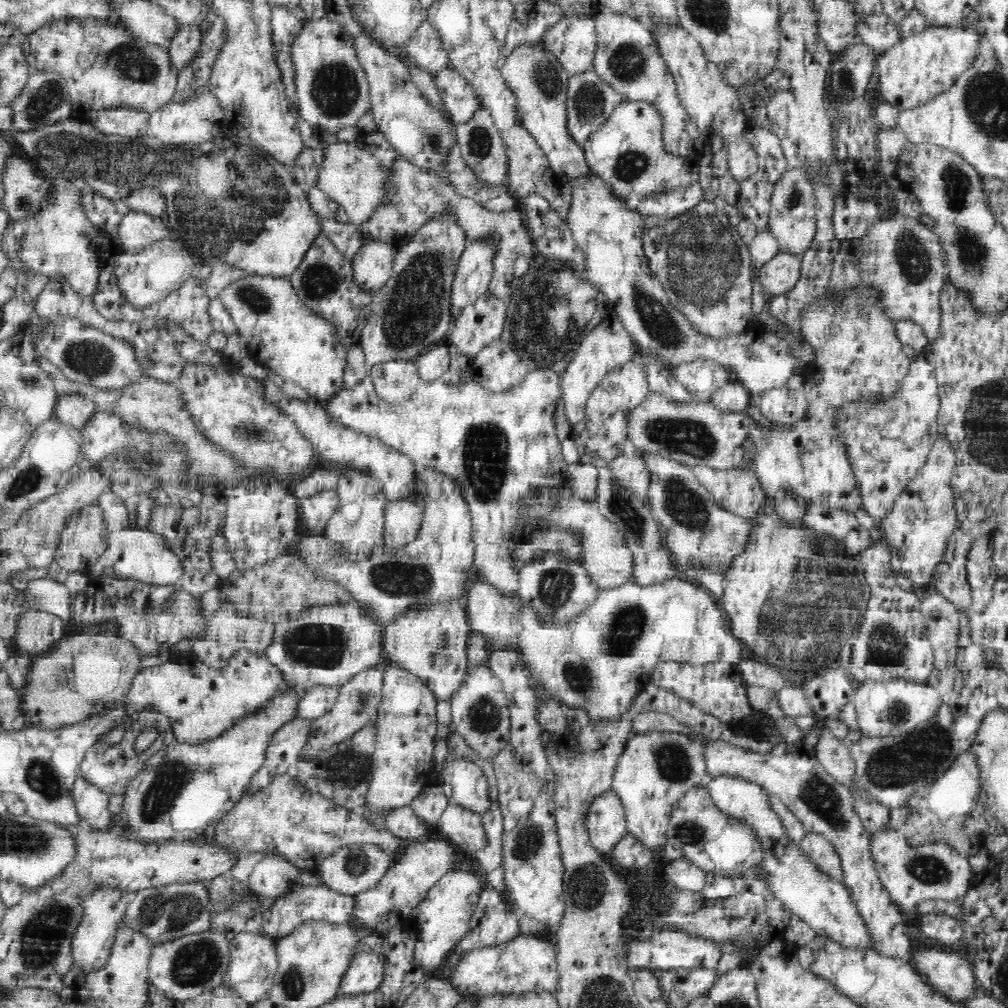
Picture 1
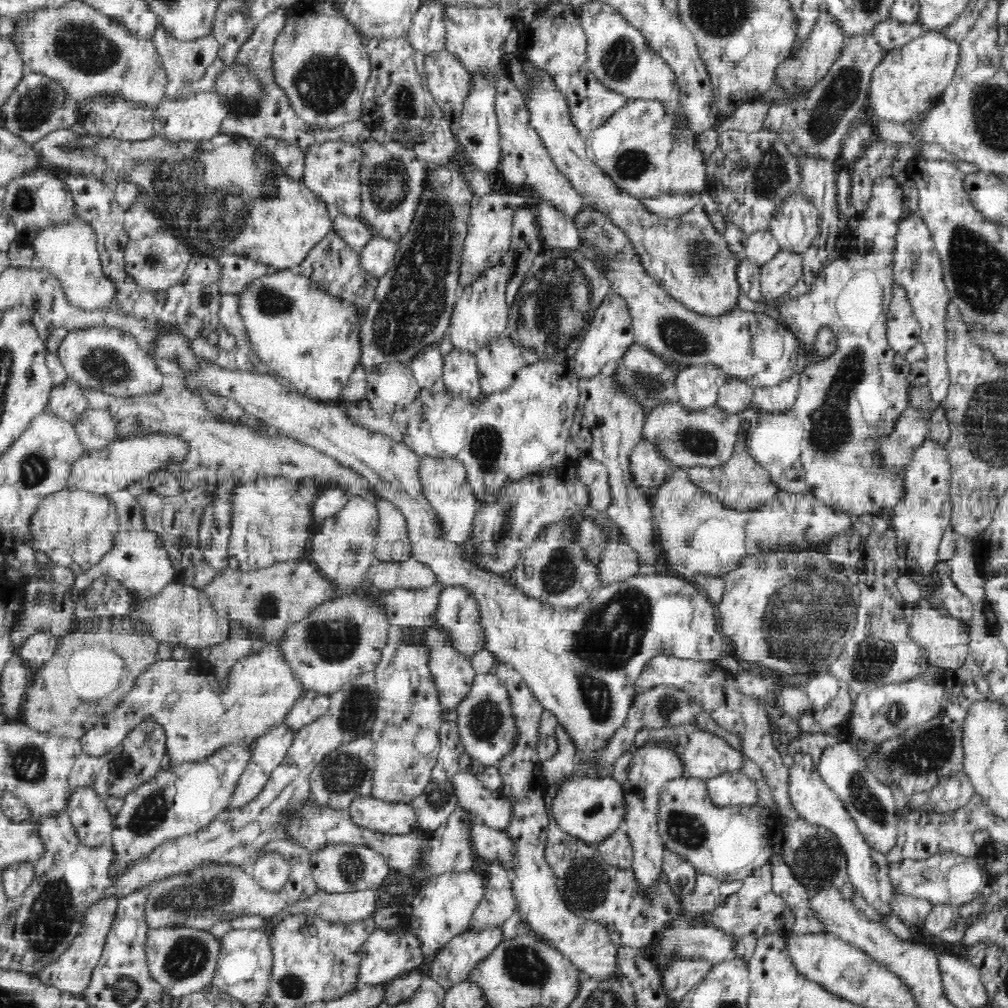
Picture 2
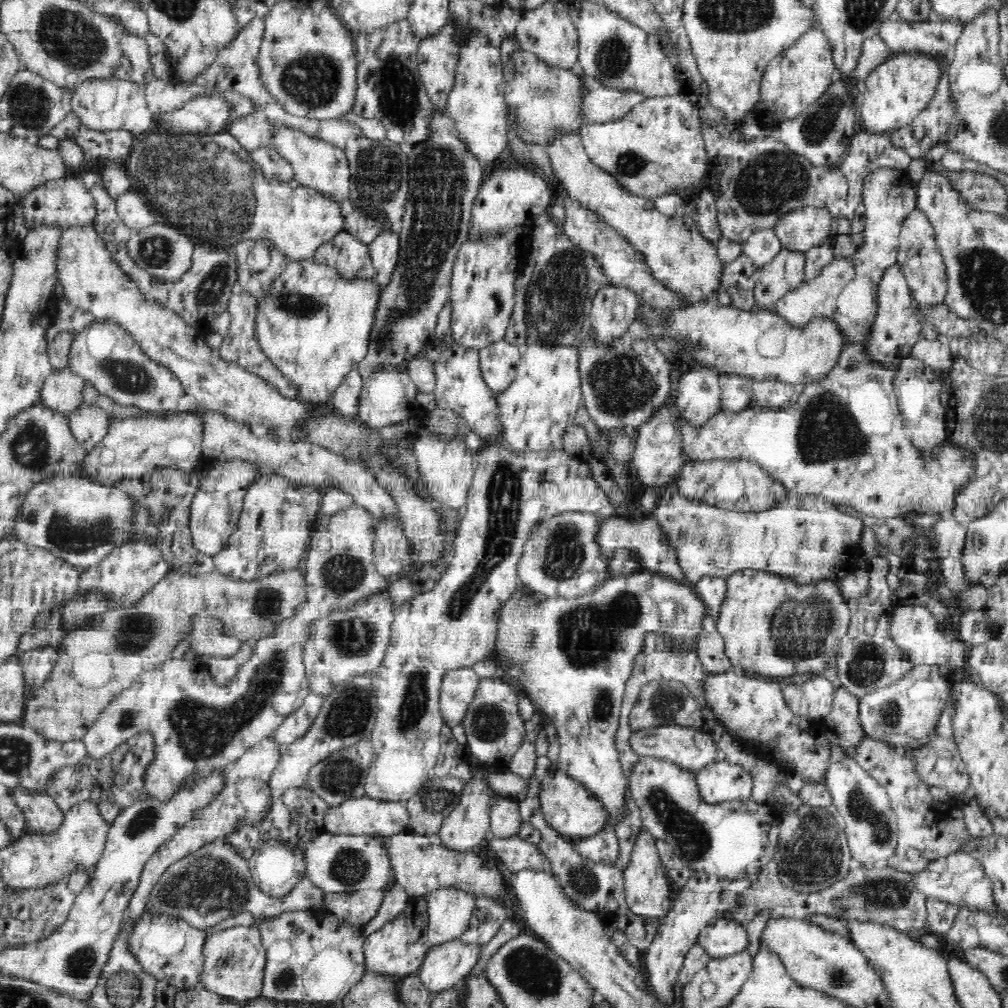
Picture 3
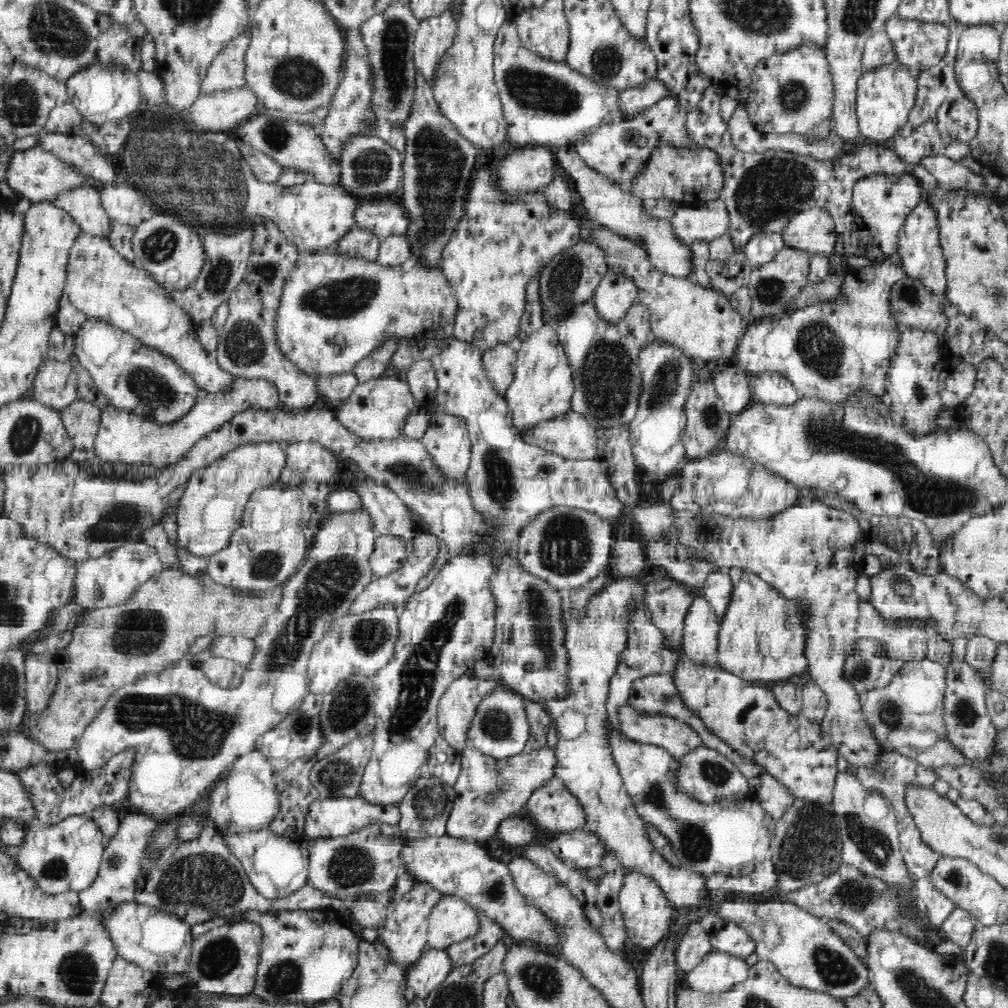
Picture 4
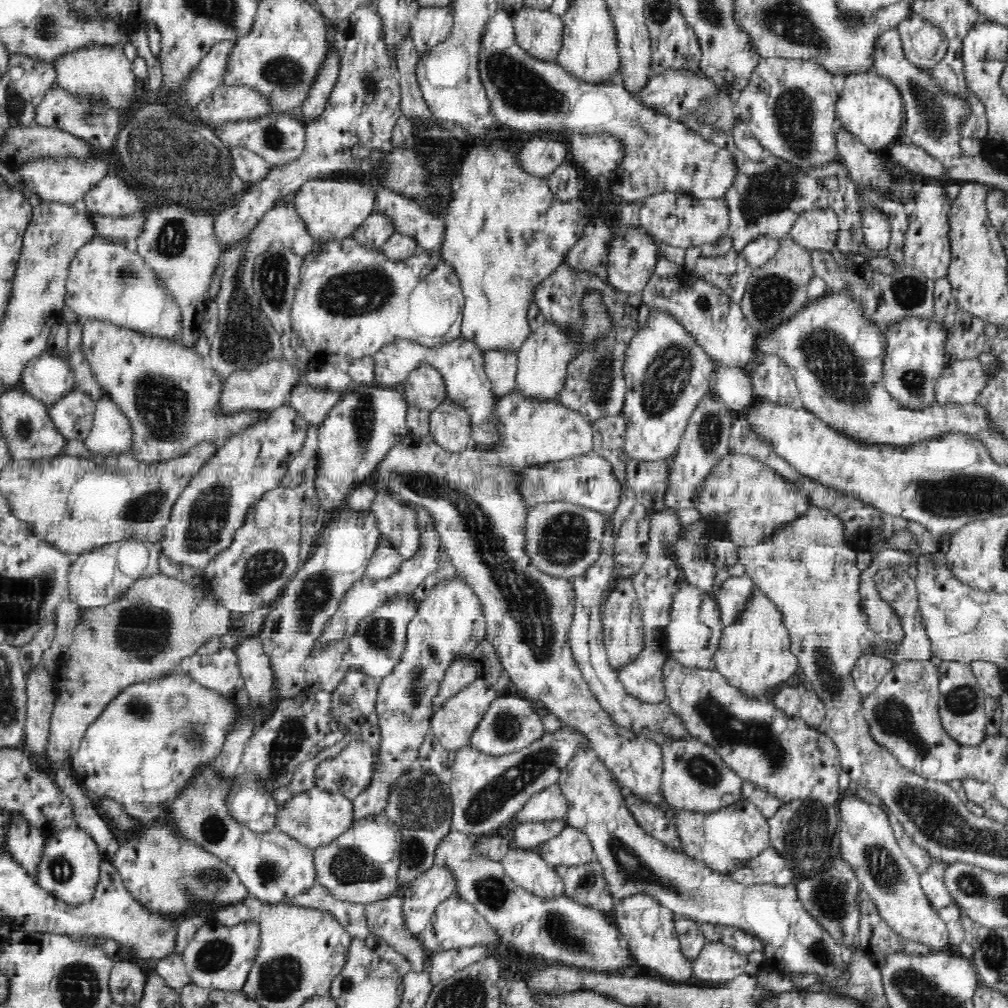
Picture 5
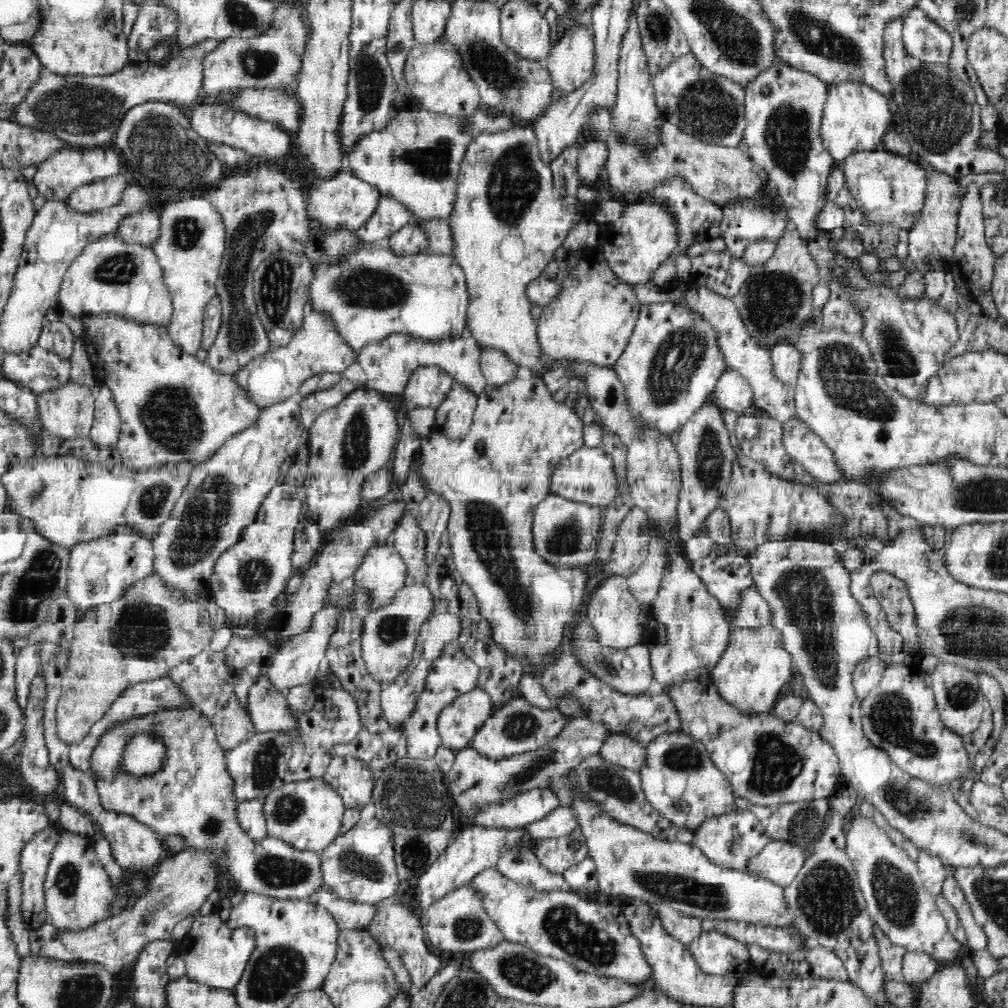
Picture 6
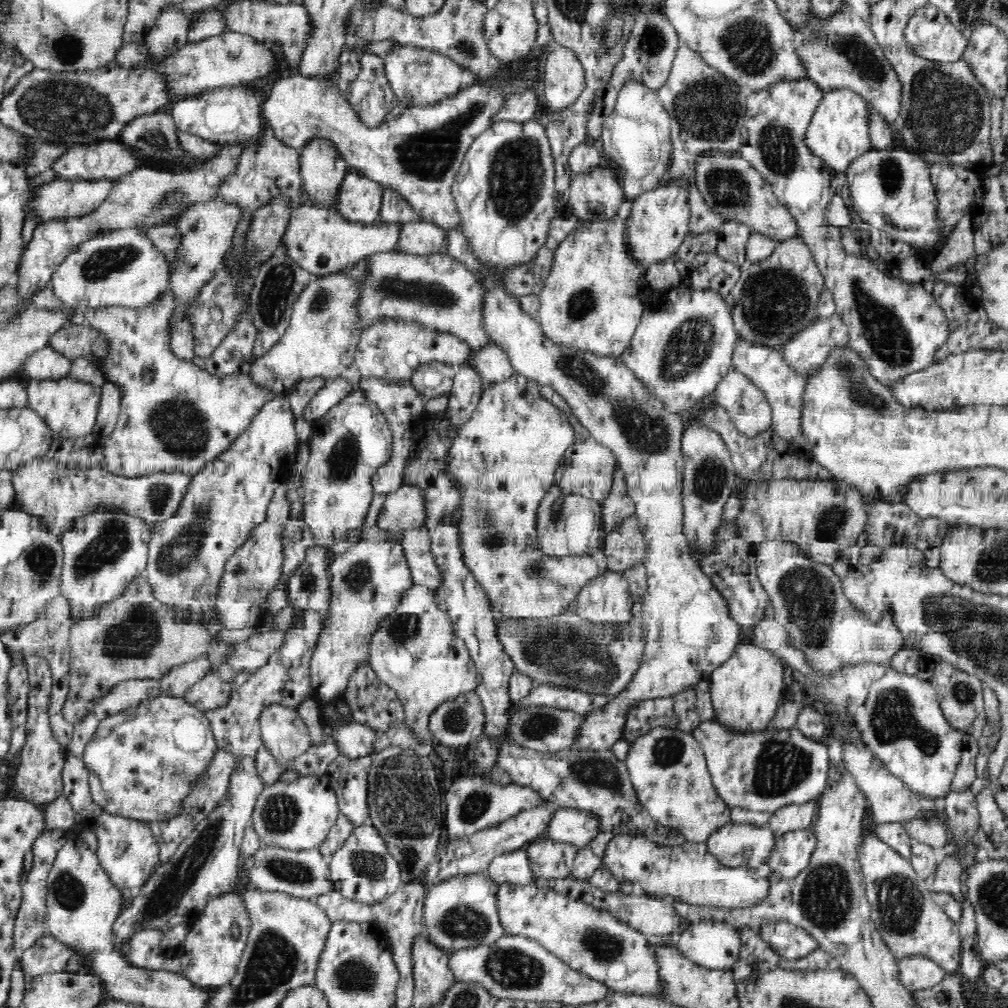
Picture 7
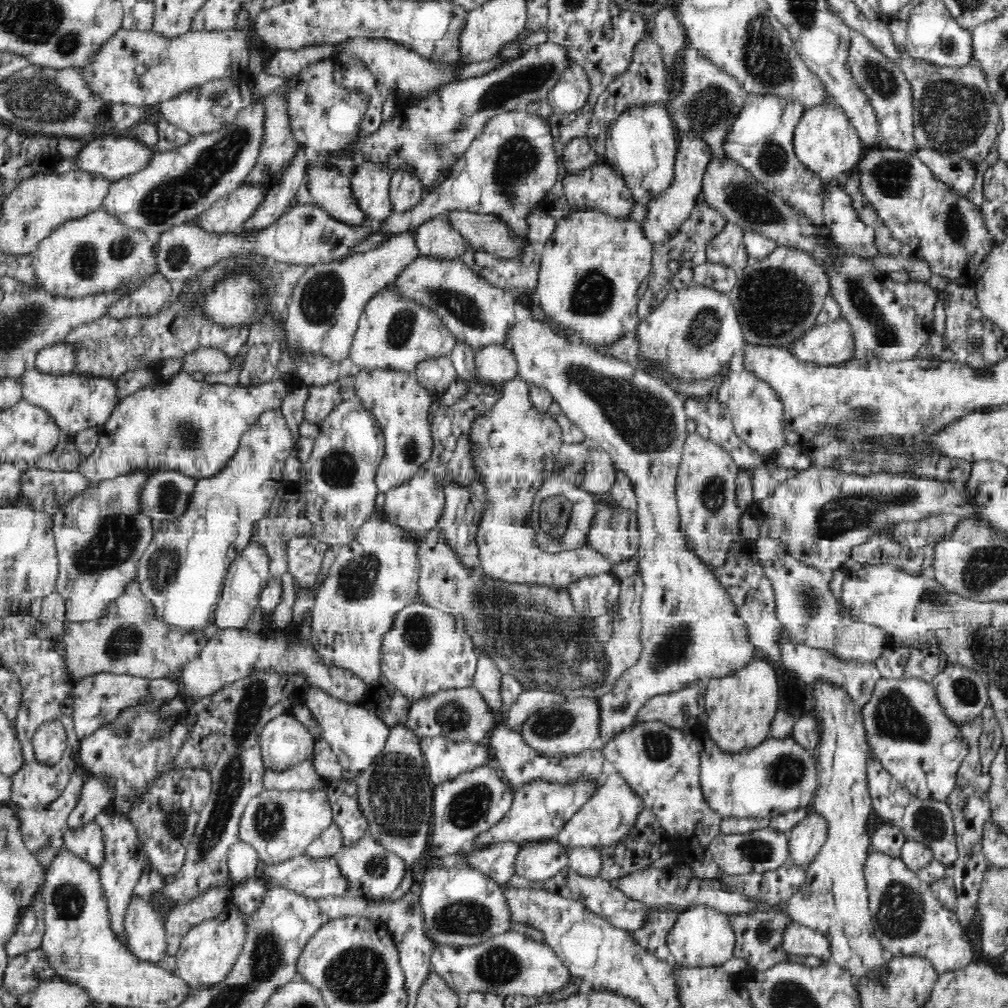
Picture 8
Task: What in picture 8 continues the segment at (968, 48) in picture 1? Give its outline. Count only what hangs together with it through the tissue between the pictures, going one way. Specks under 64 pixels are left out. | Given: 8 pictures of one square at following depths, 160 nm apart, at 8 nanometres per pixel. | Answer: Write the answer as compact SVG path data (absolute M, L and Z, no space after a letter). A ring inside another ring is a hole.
M829 98L825 103L807 108L794 134L795 152L798 159L816 171L824 182L832 178L842 179L852 172L866 153L860 137L846 112Z

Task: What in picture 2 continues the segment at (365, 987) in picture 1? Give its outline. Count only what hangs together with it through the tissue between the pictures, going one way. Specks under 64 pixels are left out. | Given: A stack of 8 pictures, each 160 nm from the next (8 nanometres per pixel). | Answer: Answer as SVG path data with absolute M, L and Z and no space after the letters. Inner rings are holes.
M406 925L398 934L392 934L384 929L377 928L362 945L361 953L361 961L356 975L356 986L383 985L384 982L390 982L390 980L403 973L418 970L418 966L424 960L420 941L406 929Z

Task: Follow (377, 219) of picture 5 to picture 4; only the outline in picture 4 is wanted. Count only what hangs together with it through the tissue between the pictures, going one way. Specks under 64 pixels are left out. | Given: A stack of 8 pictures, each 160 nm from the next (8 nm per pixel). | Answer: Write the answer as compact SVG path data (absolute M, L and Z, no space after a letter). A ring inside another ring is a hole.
M352 228L340 238L332 248L333 252L348 258L361 258L364 261L377 260L380 241L364 229Z

